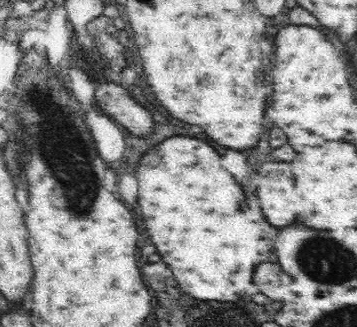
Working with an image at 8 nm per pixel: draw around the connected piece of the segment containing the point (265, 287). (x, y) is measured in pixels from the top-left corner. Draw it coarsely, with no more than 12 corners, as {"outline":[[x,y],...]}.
{"outline":[[260,263],[254,285],[288,301],[295,282],[279,263]]}

